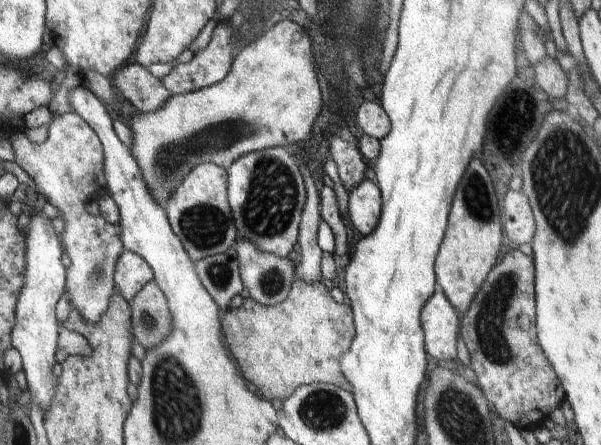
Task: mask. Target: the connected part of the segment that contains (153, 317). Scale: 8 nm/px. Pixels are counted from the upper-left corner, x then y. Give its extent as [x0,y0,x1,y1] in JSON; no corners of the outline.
[128,280,172,350]

